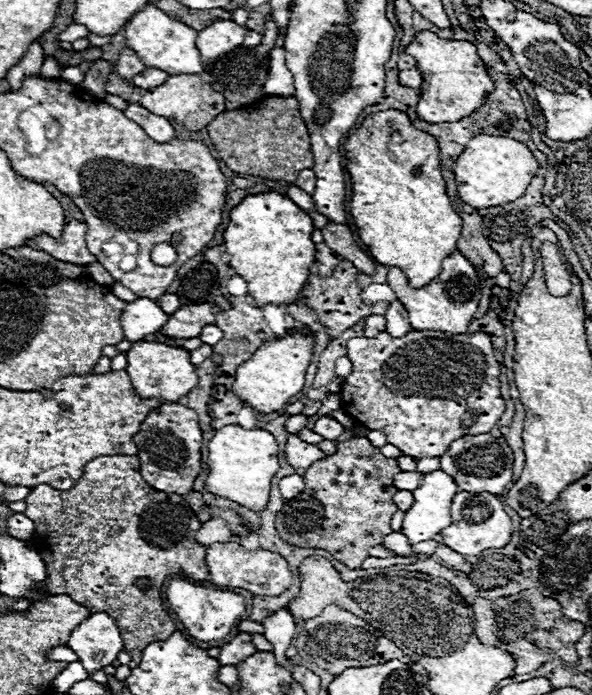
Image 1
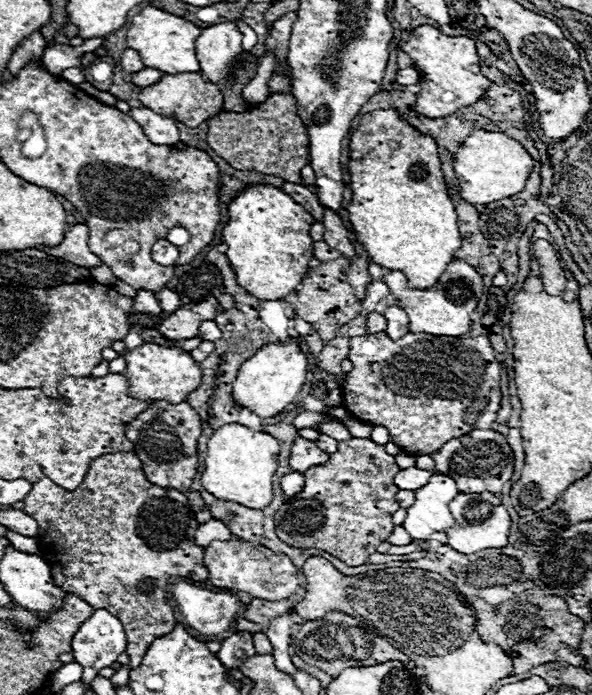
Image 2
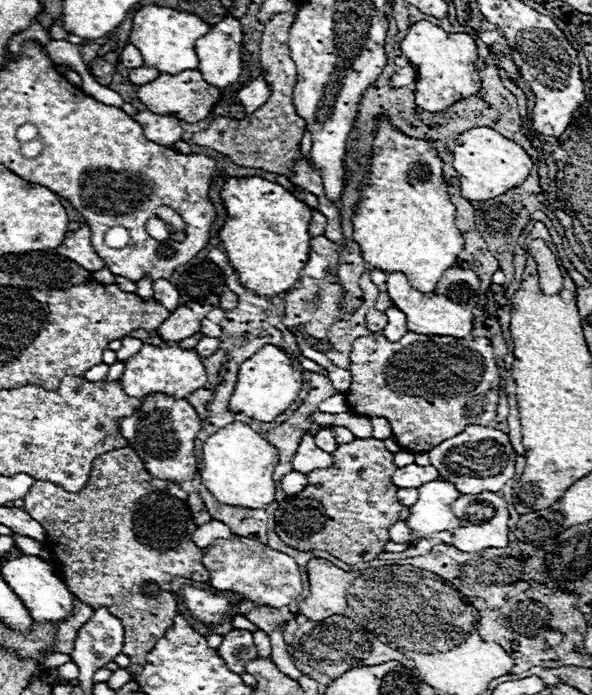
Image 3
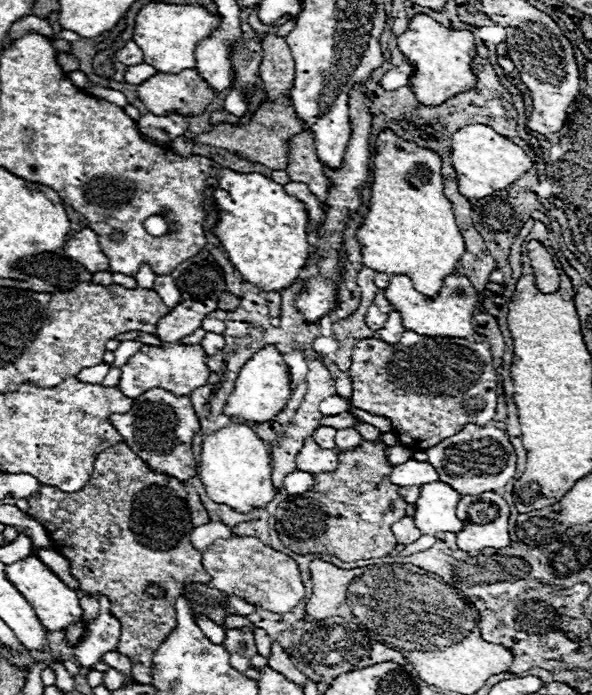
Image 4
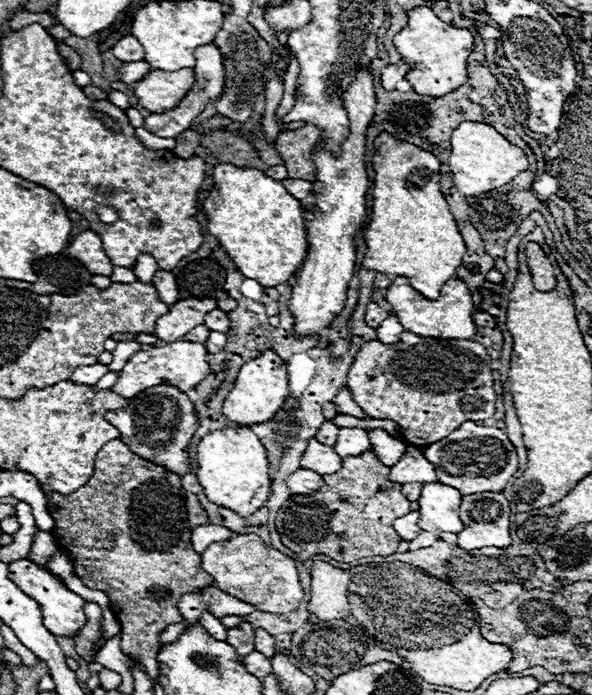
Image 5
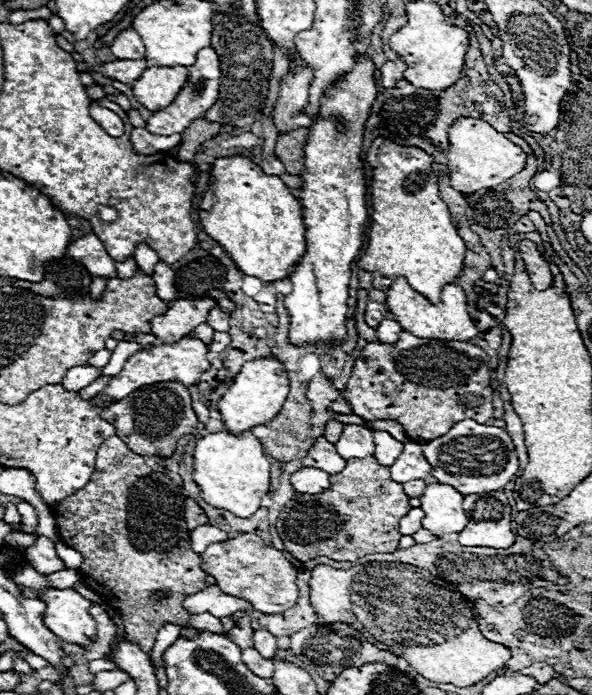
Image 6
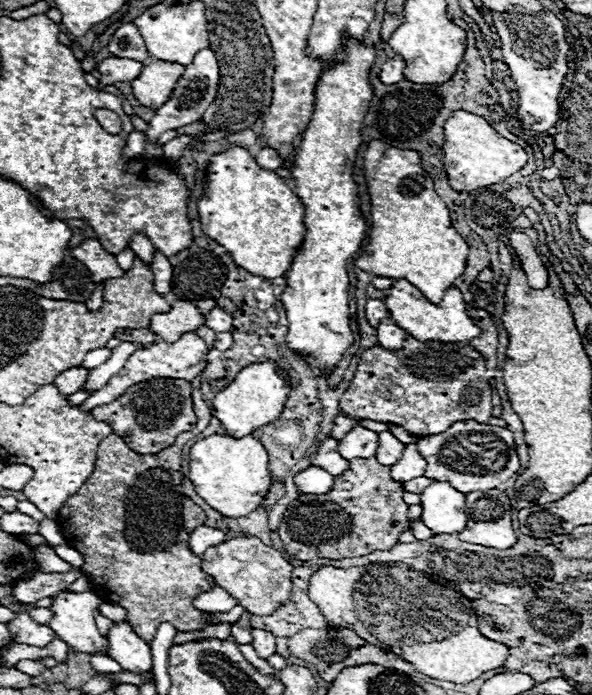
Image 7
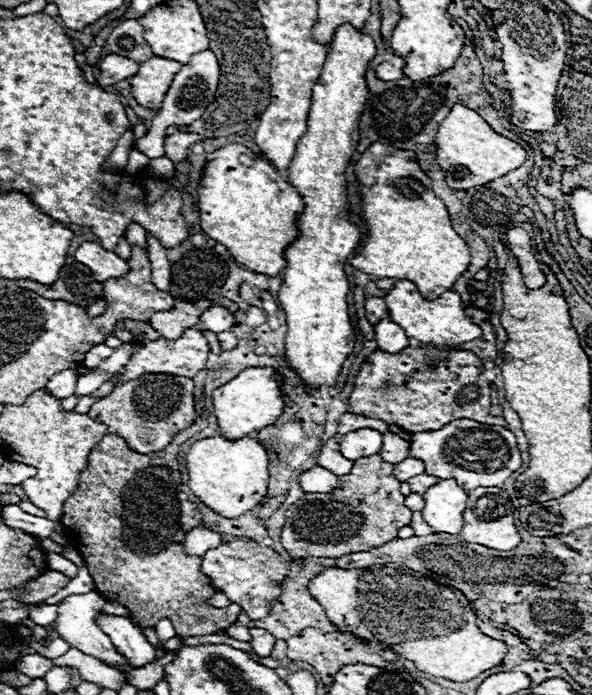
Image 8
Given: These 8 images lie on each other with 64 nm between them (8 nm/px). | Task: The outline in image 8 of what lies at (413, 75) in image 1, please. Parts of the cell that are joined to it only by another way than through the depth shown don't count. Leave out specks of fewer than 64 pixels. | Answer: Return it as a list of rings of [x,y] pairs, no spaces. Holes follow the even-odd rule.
[[[394,56],[390,62],[382,62],[376,68],[376,74],[380,80],[398,80],[404,76],[402,68],[404,68],[404,60],[400,56]]]

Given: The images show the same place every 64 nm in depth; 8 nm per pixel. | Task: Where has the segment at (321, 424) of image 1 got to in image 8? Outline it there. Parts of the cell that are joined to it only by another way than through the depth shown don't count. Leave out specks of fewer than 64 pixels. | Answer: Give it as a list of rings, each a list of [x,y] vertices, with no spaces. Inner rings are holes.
[[[360,428],[360,430],[344,434],[338,442],[340,442],[340,452],[344,458],[348,458],[348,460],[368,458],[368,456],[380,452],[382,434],[372,428]]]

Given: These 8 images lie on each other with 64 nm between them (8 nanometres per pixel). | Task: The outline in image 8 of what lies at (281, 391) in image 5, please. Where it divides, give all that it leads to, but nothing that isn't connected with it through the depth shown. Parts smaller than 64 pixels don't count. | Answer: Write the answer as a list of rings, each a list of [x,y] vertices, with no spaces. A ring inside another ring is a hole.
[[[252,366],[242,370],[228,384],[220,386],[212,394],[214,416],[218,418],[218,426],[224,438],[238,440],[248,436],[250,432],[258,432],[264,426],[276,422],[284,410],[284,392],[278,372],[270,366]]]

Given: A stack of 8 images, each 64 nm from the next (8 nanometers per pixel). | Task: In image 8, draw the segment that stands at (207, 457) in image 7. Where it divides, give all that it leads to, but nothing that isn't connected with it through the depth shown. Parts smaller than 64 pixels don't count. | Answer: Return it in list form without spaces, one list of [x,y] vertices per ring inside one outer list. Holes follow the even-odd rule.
[[[212,436],[198,440],[186,454],[188,486],[192,492],[216,510],[224,518],[238,518],[256,508],[268,490],[268,454],[264,446],[248,436],[240,440],[226,440],[224,436]]]

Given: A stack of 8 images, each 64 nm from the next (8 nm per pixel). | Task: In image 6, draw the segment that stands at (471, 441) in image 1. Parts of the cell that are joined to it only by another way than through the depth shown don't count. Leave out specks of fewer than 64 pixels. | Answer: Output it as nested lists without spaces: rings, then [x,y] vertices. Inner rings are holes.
[[[474,420],[458,422],[448,434],[444,434],[444,438],[424,442],[422,450],[428,462],[432,462],[432,476],[438,482],[450,484],[466,496],[504,490],[510,478],[518,472],[518,456],[508,432],[496,426],[478,424]],[[496,464],[500,464],[500,474],[494,474]]]

